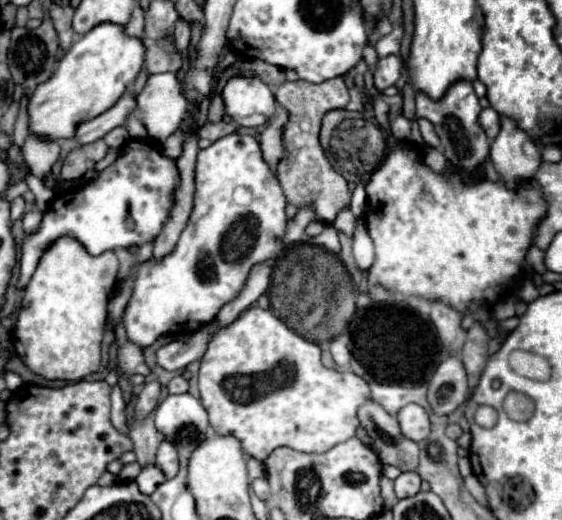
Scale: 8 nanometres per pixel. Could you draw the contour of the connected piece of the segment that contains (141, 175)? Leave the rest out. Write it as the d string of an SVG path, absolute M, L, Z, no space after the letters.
M127 140L117 160L109 164L95 180L77 192L65 192L57 196L43 216L43 222L35 234L29 234L23 242L21 276L17 288L25 288L33 276L43 252L61 236L79 240L89 254L99 256L117 248L131 248L153 242L169 218L169 206L173 206L173 186L177 186L175 160L161 154L159 146L151 140Z

